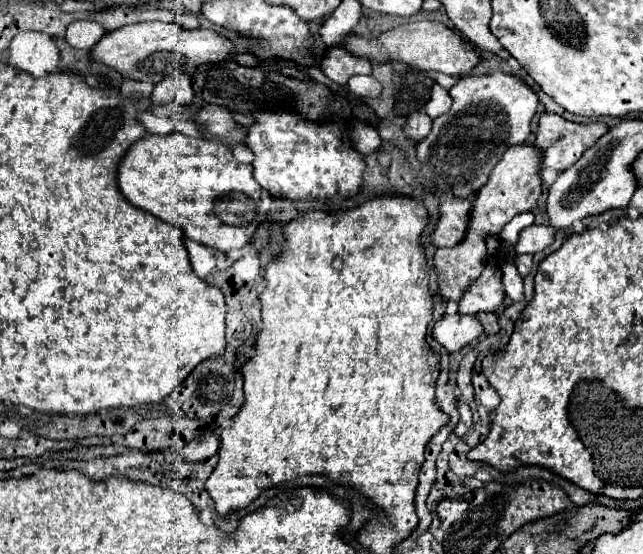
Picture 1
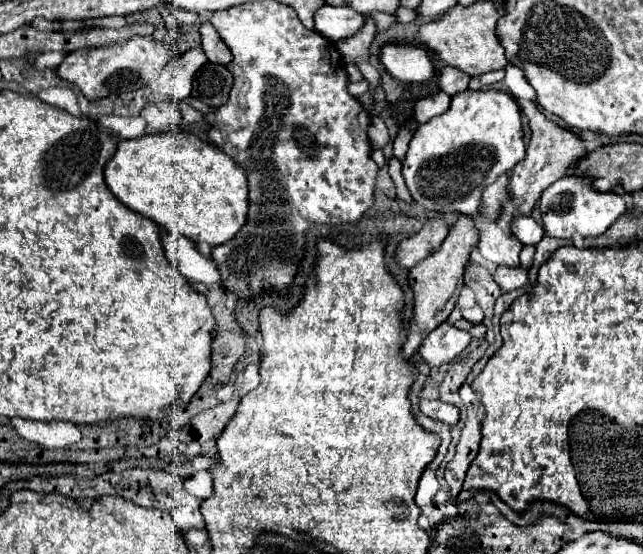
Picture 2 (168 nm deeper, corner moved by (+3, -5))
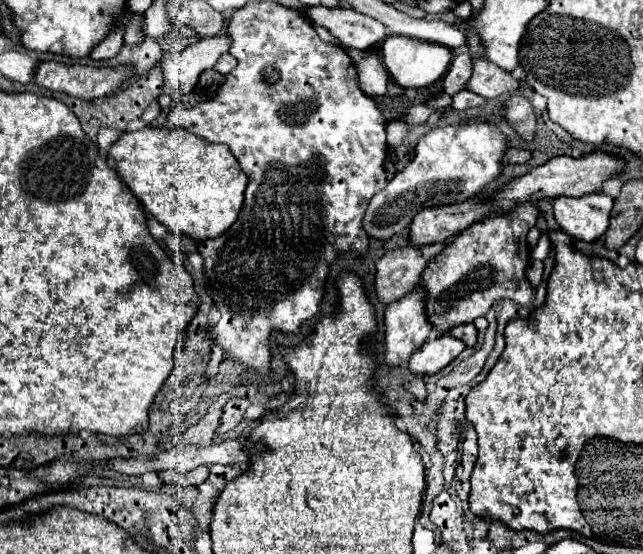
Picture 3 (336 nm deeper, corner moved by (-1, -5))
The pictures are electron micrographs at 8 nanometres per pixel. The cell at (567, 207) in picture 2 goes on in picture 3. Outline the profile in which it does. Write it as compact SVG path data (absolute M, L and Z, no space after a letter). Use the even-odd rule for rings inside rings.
M589 194L581 198L561 196L553 200L555 220L567 236L593 242L605 234L613 202L615 200L607 194Z

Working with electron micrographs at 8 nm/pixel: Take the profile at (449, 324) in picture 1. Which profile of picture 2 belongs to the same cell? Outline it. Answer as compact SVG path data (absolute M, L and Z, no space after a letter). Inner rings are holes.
M443 322L433 330L433 334L427 334L423 344L419 346L419 356L427 362L429 368L443 366L457 358L471 342L471 334L465 330L457 330L453 324Z

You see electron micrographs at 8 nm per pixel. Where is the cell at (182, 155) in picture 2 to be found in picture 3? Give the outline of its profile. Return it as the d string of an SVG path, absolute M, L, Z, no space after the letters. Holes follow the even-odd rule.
M143 128L137 132L125 132L111 148L109 156L115 164L119 178L127 188L139 198L145 210L165 224L171 232L189 236L193 240L217 238L233 226L237 214L243 206L243 192L247 188L247 178L239 168L237 158L225 144L207 142L183 128Z

